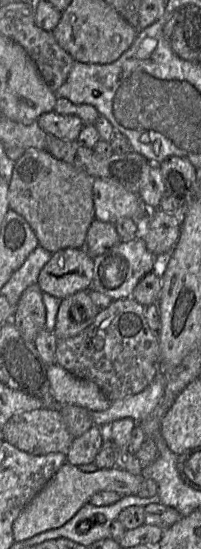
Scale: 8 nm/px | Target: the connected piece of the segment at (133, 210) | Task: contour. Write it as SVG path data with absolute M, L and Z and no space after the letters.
M95 177L93 181L95 218L102 222L115 223L120 218L133 219L139 233L150 222L150 211L139 193L134 193L116 181Z

